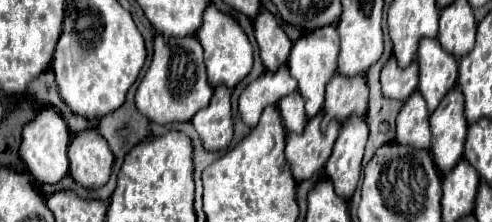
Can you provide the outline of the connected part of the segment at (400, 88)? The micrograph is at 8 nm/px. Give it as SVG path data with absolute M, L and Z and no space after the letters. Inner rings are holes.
M390 56L390 60L384 64L380 72L380 84L382 94L392 100L406 100L418 86L418 64L412 62L406 68L400 68L396 58Z

